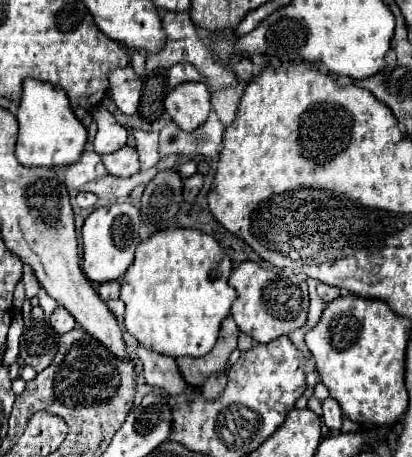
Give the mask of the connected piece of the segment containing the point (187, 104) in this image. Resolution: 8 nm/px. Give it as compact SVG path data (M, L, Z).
M203 81L179 85L165 97L165 109L183 131L199 129L211 111L207 85Z

